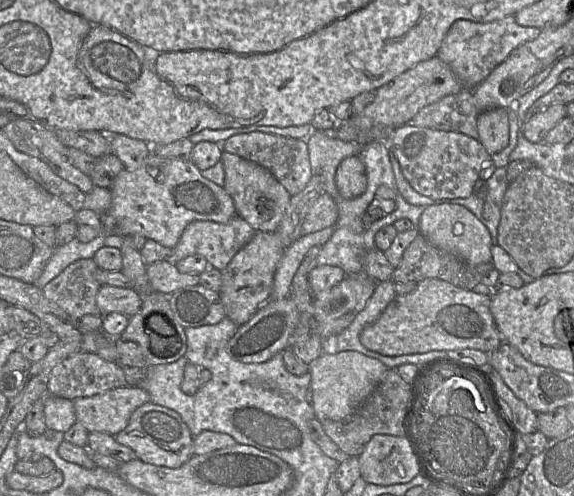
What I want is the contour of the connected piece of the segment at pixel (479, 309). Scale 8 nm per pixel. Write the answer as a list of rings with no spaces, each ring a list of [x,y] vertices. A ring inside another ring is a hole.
[[[424,279],[412,292],[396,295],[378,319],[363,329],[360,341],[366,349],[390,357],[461,349],[490,353],[504,342],[489,310],[490,302],[491,296],[459,288],[441,279]]]

